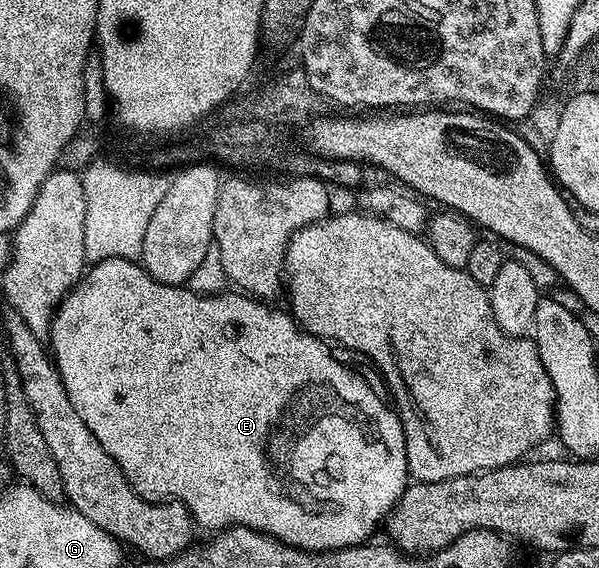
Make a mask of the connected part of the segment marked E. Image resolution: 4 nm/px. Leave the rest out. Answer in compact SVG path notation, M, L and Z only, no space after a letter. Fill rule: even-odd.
M108 258L89 265L88 271L82 279L70 289L70 293L62 299L58 305L58 311L54 313L54 320L50 324L48 333L48 348L52 353L52 359L56 369L57 379L64 382L64 390L68 390L68 398L72 398L72 406L76 406L76 414L84 421L84 426L96 434L96 442L108 450L108 454L120 466L120 470L126 475L126 480L133 486L137 496L151 502L177 502L183 504L190 513L193 523L200 529L221 530L231 526L240 528L251 528L254 532L262 532L265 536L274 536L280 542L290 544L293 548L302 548L306 552L330 552L334 548L350 548L353 544L361 544L369 541L370 536L378 528L378 523L385 521L393 512L395 504L402 497L402 491L408 486L408 469L406 466L406 439L402 422L398 419L397 411L389 403L378 397L378 392L358 372L353 372L342 360L337 360L330 353L331 345L327 341L313 336L312 333L301 327L289 311L281 312L278 308L270 308L269 303L263 302L253 296L243 294L238 290L223 290L215 295L202 295L194 292L189 286L177 284L161 284L156 282L146 273L141 263L124 258Z

